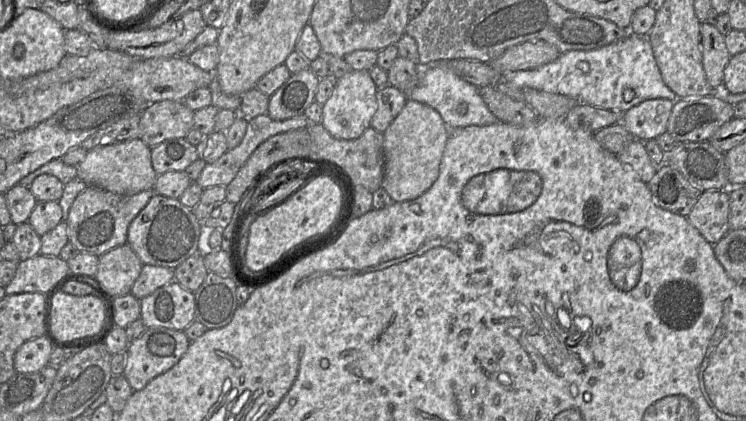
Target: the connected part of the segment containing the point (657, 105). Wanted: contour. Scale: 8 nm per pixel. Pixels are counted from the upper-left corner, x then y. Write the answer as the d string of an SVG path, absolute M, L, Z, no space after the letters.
M665 98L647 99L621 114L621 123L634 139L647 141L667 131L674 102Z

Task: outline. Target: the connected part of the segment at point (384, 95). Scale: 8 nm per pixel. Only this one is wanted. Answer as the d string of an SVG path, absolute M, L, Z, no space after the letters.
M387 85L377 90L377 110L372 117L371 127L383 133L398 116L407 102L406 94L398 88Z

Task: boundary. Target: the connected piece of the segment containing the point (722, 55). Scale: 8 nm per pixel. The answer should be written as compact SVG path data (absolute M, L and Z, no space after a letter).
M700 23L702 66L708 84L715 91L723 92L724 69L730 61L725 36L715 26Z

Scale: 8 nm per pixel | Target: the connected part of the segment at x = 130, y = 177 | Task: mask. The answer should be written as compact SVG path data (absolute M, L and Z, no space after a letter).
M141 139L95 147L87 152L84 161L76 168L77 178L88 186L124 196L151 190L157 180L157 174L152 167L151 148Z

